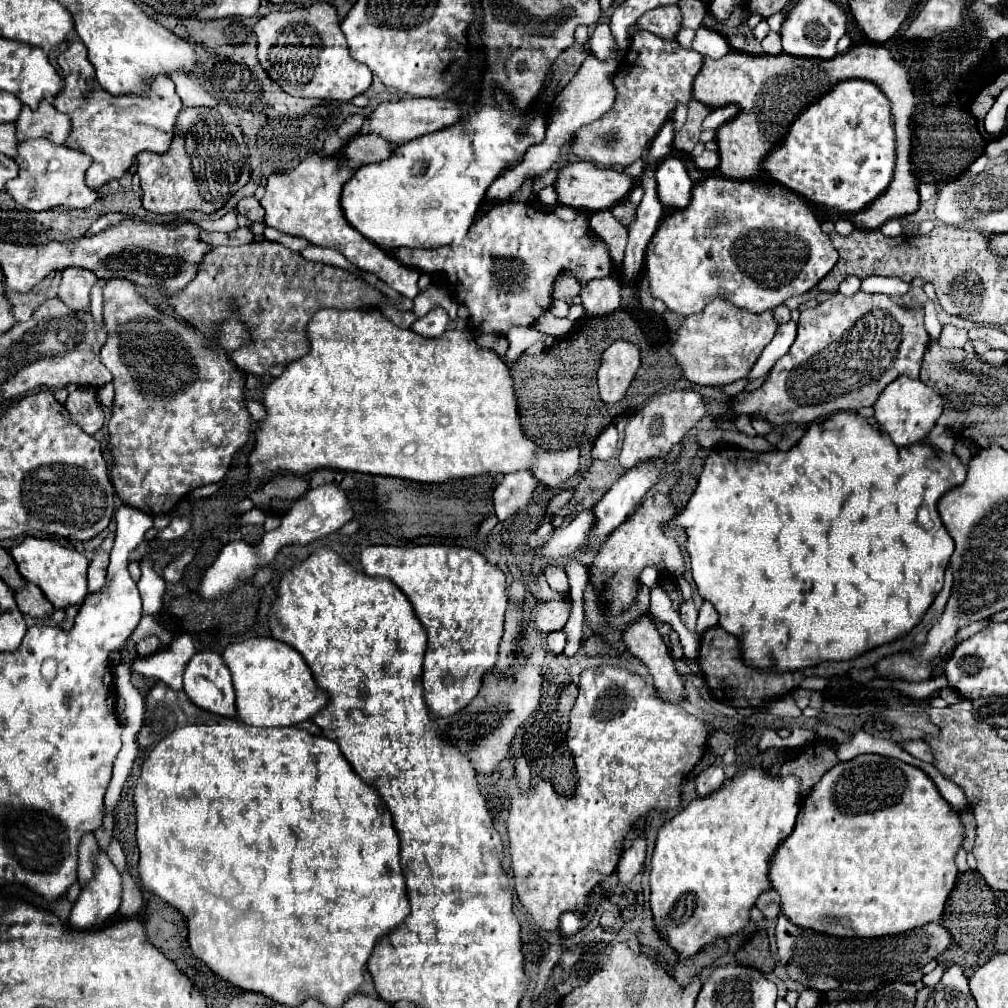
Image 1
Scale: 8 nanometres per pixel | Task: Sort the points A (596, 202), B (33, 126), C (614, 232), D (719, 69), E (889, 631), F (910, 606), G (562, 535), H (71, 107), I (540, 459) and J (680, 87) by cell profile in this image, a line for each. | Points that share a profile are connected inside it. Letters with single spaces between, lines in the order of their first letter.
A
B
C
D
E F
G
H
I
J

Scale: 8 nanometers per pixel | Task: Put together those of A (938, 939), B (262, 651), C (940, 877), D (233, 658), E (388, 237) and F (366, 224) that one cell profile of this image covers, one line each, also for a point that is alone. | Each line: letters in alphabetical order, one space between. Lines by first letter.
A
B D
C
E F

